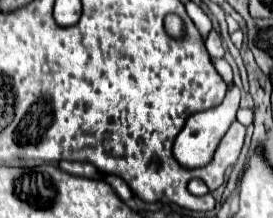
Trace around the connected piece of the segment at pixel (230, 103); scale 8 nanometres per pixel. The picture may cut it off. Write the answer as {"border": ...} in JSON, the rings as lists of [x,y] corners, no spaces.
{"border":[[[229,85],[226,97],[218,107],[208,109],[208,111],[202,111],[202,113],[196,113],[196,115],[192,115],[186,121],[184,129],[178,133],[178,137],[174,141],[174,157],[178,159],[180,165],[190,167],[190,169],[196,169],[196,167],[204,167],[212,159],[212,153],[216,151],[218,141],[226,133],[228,125],[236,119],[236,113],[240,106],[241,92],[239,87]]]}

